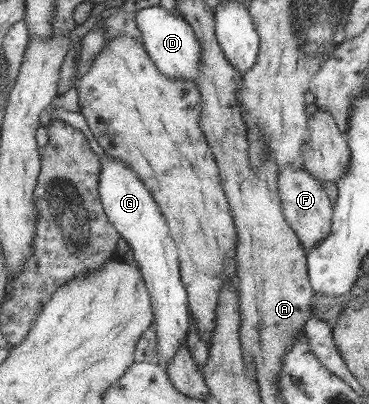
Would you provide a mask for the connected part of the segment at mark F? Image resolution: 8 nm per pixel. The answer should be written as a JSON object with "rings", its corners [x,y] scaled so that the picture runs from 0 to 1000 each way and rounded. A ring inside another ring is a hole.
{"rings":[[[764,408],[753,416],[753,478],[764,490],[764,520],[775,545],[797,564],[829,621],[854,614],[894,582],[902,562],[905,505],[883,475],[881,458],[824,413]]]}

